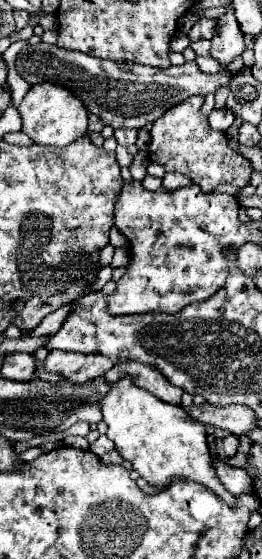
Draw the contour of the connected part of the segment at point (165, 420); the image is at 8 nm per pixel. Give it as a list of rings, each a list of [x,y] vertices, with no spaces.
[[[122,376],[120,380],[112,382],[110,390],[98,398],[98,404],[104,414],[104,422],[108,424],[106,436],[114,442],[124,460],[132,462],[132,468],[150,484],[162,486],[164,482],[186,478],[204,484],[232,508],[236,506],[236,496],[222,486],[210,464],[212,456],[204,426],[192,420],[184,408],[166,404],[150,392],[138,388],[132,376]]]

